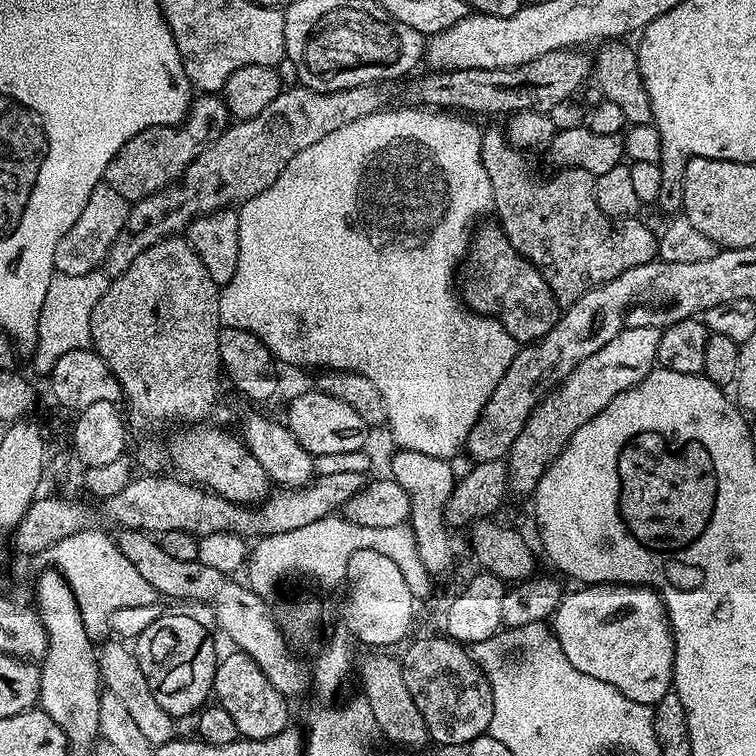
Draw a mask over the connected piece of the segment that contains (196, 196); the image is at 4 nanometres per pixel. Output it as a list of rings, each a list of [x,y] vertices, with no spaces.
[[[378,83],[350,86],[341,92],[315,92],[313,88],[292,86],[282,90],[262,114],[229,123],[227,130],[194,158],[179,182],[129,207],[120,237],[104,258],[103,271],[112,278],[121,276],[138,254],[168,236],[183,233],[197,216],[222,208],[235,209],[262,194],[262,190],[270,187],[274,178],[286,170],[294,154],[302,154],[306,146],[314,146],[314,142],[326,138],[326,134],[334,134],[334,130],[358,122],[358,118],[381,111],[388,100],[384,88],[387,87],[383,83]]]

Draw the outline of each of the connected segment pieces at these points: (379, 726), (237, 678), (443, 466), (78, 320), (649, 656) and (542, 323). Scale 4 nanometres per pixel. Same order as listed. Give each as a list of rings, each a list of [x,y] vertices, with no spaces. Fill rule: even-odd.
[[[368,650],[365,656],[355,661],[355,675],[360,675],[360,689],[367,702],[370,702],[371,713],[374,714],[376,732],[386,739],[401,744],[404,748],[420,748],[429,743],[426,730],[426,718],[418,711],[410,690],[406,690],[406,678],[402,678],[402,666],[397,657],[388,655],[384,650]]]
[[[232,650],[229,656],[219,657],[212,683],[212,696],[219,708],[230,714],[234,726],[238,726],[241,737],[245,740],[274,738],[289,727],[289,701],[272,685],[270,678],[262,674],[262,666],[258,666],[258,662],[254,662],[254,658],[245,652]]]
[[[402,448],[393,453],[390,479],[398,482],[398,486],[406,490],[406,498],[410,498],[410,523],[414,542],[418,546],[418,558],[422,558],[422,566],[426,566],[429,577],[437,578],[452,564],[452,540],[448,537],[450,530],[443,519],[444,506],[454,490],[458,472],[451,468],[448,460],[418,454],[418,450]]]
[[[97,270],[90,274],[56,274],[46,289],[46,302],[42,302],[42,314],[38,318],[38,342],[31,353],[32,364],[43,374],[51,373],[54,362],[70,350],[91,345],[90,314],[108,289],[109,277]]]
[[[589,584],[561,599],[550,628],[566,658],[590,674],[610,682],[639,704],[655,706],[672,688],[674,637],[660,593],[639,584]]]
[[[495,223],[478,228],[458,272],[461,301],[473,312],[493,316],[521,345],[540,340],[556,325],[562,311],[550,286],[546,286],[546,278],[510,246],[506,234]]]

